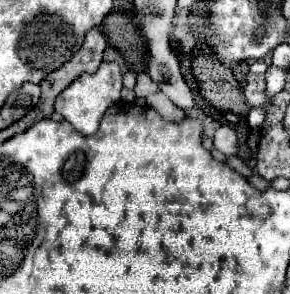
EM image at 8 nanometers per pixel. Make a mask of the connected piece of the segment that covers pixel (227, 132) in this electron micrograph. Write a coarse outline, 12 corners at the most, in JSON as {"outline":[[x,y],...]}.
{"outline":[[217,128],[213,144],[225,156],[237,154],[237,134]]}

